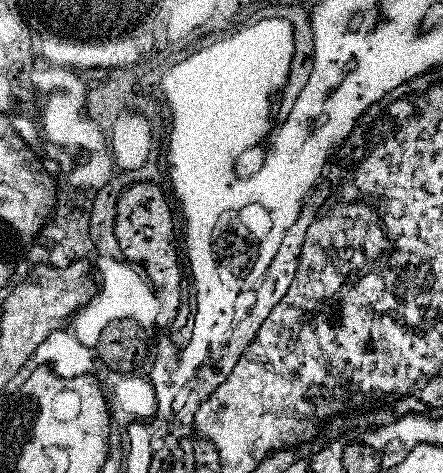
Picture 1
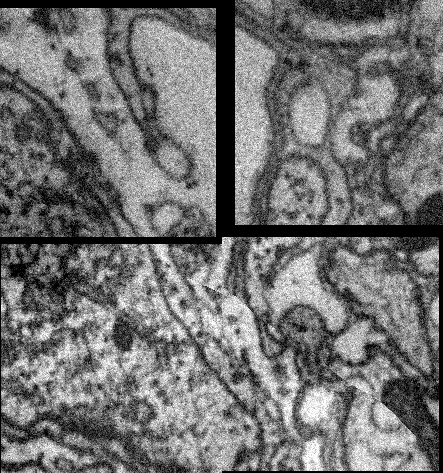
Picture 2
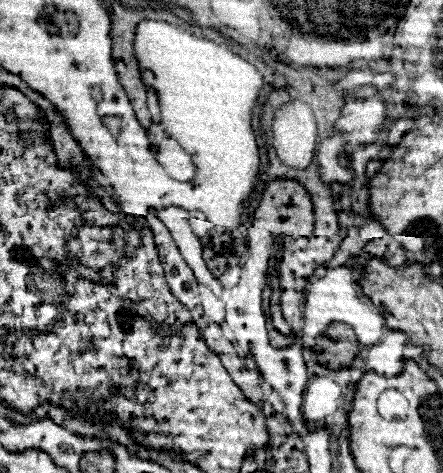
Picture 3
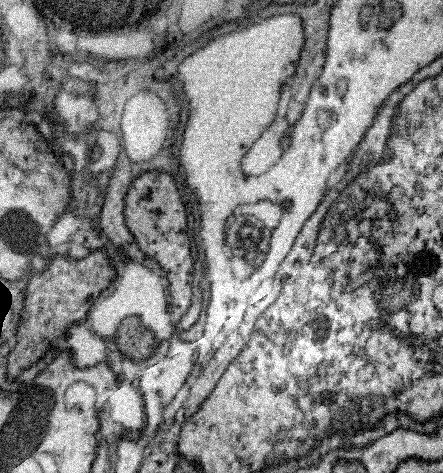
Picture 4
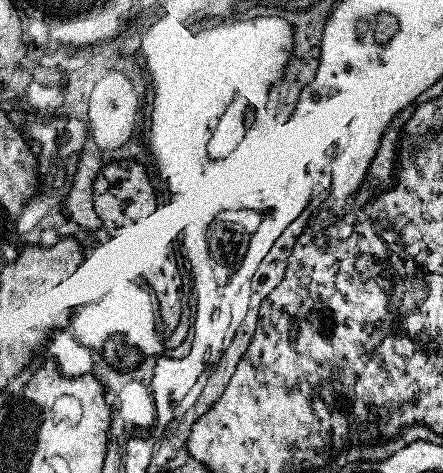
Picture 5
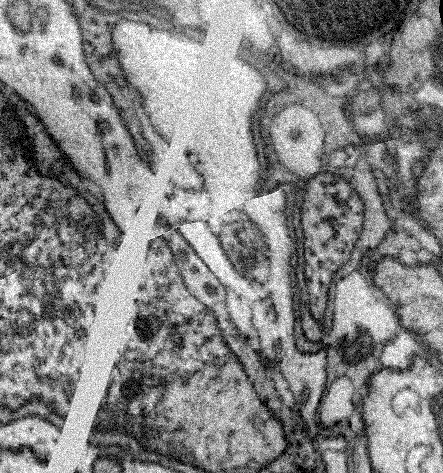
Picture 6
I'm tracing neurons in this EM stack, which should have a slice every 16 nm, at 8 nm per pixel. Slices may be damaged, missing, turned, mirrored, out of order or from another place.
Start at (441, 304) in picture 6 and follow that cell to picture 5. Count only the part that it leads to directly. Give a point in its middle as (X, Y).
(32, 287)

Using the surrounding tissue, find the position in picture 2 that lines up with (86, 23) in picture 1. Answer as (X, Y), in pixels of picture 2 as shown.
(354, 0)

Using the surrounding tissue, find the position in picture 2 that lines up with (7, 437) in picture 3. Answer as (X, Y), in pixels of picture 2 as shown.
(5, 455)

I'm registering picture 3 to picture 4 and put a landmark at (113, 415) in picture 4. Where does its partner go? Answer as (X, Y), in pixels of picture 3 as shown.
(333, 408)

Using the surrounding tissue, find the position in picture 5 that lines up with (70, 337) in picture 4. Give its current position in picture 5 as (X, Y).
(52, 344)

